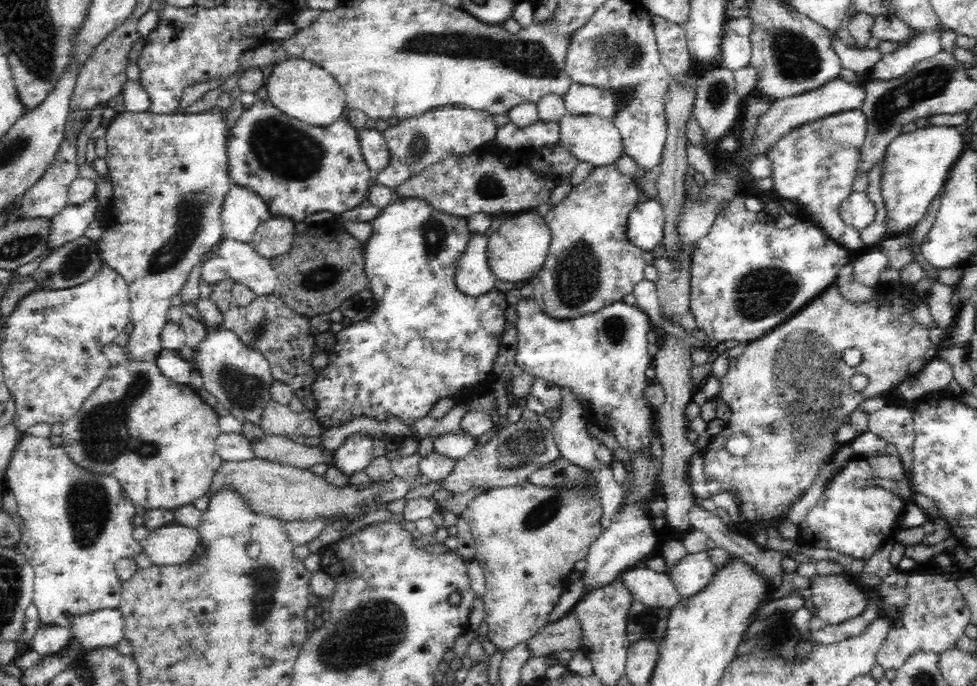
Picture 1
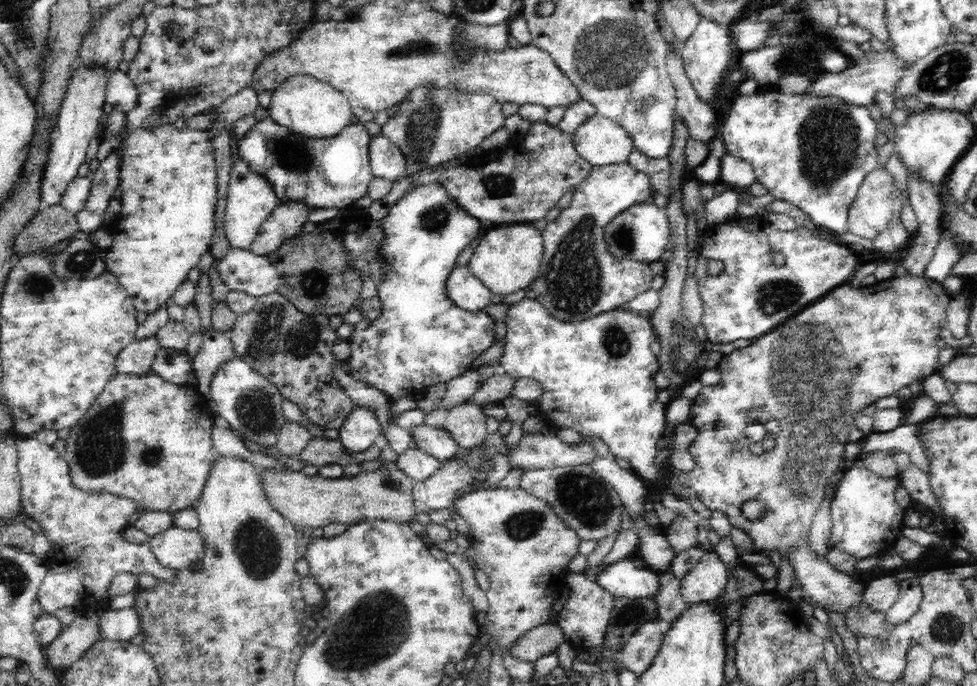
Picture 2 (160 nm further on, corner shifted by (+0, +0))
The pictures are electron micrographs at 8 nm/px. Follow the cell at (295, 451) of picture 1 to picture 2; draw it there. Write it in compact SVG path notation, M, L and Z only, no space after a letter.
M380 435L369 449L362 450L361 453L348 453L342 448L342 443L337 439L327 439L324 436L312 437L306 445L306 448L300 452L299 458L306 465L314 465L323 467L326 465L340 464L356 464L366 462L366 460L376 460L382 452L386 439Z

